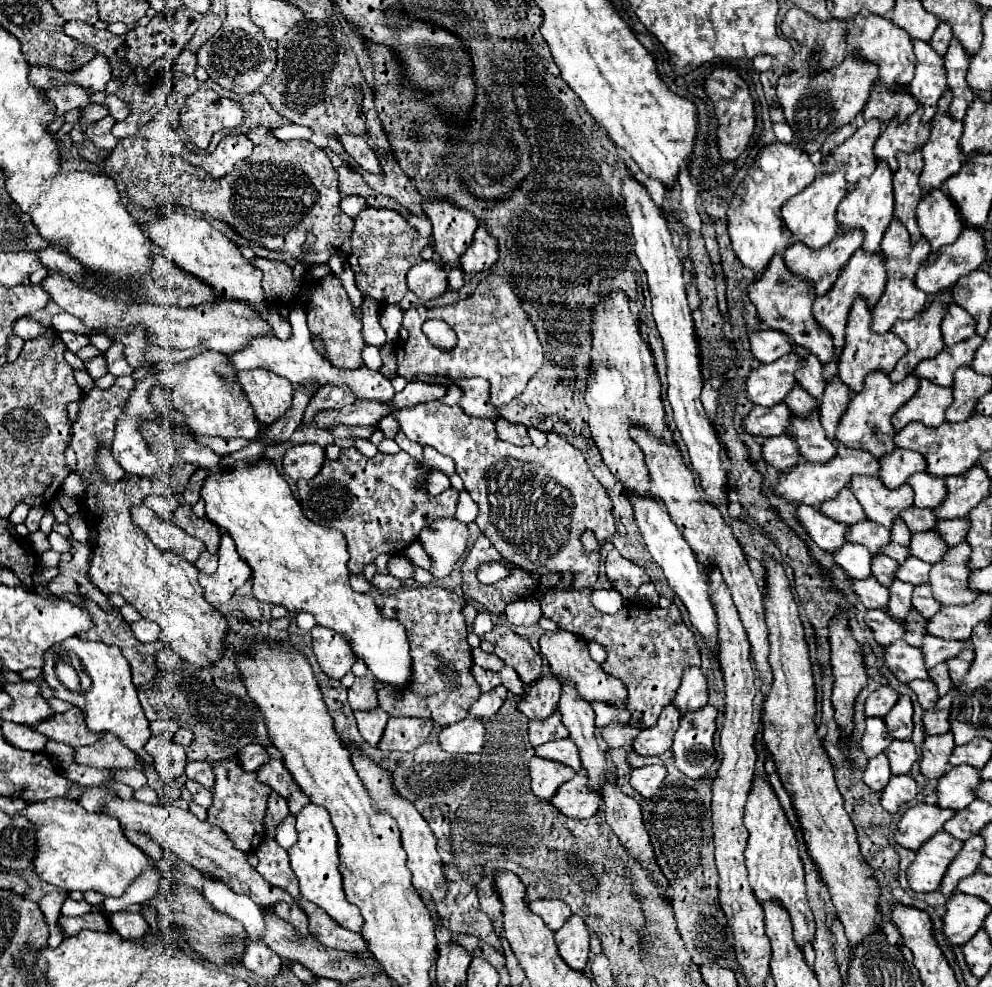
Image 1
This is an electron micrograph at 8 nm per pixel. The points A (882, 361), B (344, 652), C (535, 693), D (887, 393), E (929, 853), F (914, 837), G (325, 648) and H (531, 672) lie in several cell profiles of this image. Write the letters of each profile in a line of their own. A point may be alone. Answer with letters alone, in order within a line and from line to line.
A
B G
C
D
E
F
H

